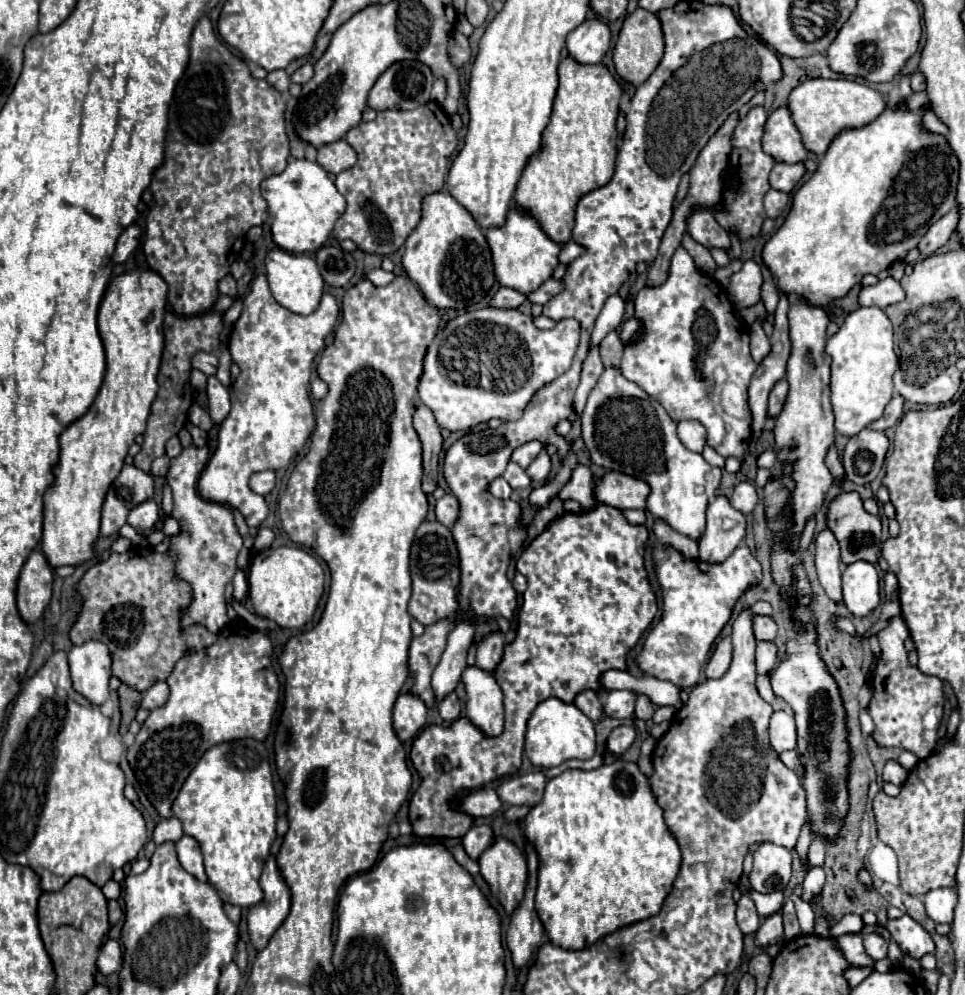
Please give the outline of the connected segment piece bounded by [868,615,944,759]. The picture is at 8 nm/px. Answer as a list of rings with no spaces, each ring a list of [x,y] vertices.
[[[896,615],[888,619],[888,625],[876,633],[880,647],[882,647],[882,657],[878,659],[874,679],[872,679],[872,691],[874,697],[870,701],[870,715],[874,719],[874,733],[872,737],[876,739],[878,745],[884,747],[900,747],[906,751],[912,751],[918,759],[926,759],[934,751],[936,741],[924,741],[924,725],[922,719],[932,707],[940,707],[944,703],[944,693],[942,693],[942,681],[938,677],[924,675],[918,667],[908,665],[904,641],[908,637],[908,627],[902,619],[902,615]]]

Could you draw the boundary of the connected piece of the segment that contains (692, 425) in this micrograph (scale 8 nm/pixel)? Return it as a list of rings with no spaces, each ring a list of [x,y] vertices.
[[[680,421],[678,423],[678,437],[690,451],[696,451],[696,453],[704,451],[706,429],[698,421]]]

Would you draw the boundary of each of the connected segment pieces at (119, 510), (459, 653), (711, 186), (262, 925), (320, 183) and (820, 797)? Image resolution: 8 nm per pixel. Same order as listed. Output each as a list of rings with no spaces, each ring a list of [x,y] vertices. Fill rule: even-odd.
[[[124,465],[120,475],[110,485],[102,505],[100,537],[110,537],[118,533],[120,527],[126,523],[130,509],[150,499],[152,493],[154,483],[150,481],[150,475],[134,465]]]
[[[466,619],[466,621],[458,623],[452,629],[452,633],[448,635],[446,649],[432,675],[432,687],[434,687],[438,701],[456,689],[462,669],[466,667],[466,651],[474,639],[474,631],[476,631],[474,621]]]
[[[734,113],[734,115],[730,115],[730,117],[726,119],[726,123],[714,133],[714,137],[712,137],[712,139],[706,143],[706,147],[700,151],[698,161],[696,161],[696,165],[694,165],[692,171],[690,171],[690,189],[688,189],[688,195],[686,195],[686,197],[676,205],[676,209],[674,209],[672,221],[670,221],[670,225],[668,225],[664,237],[662,237],[658,257],[656,257],[656,261],[650,265],[650,273],[648,273],[648,283],[646,283],[646,285],[660,285],[660,283],[666,281],[670,257],[672,257],[672,253],[680,247],[684,233],[688,231],[688,229],[684,229],[684,221],[688,221],[688,213],[692,213],[692,209],[712,209],[712,207],[720,201],[720,197],[722,197],[720,173],[722,173],[724,167],[728,165],[728,155],[730,155],[730,149],[732,149],[732,147],[730,147],[730,135],[732,135],[736,123],[738,123],[738,115]]]
[[[268,857],[264,865],[264,873],[260,877],[260,887],[264,891],[264,899],[248,909],[248,935],[250,943],[260,951],[268,945],[274,931],[282,925],[290,911],[290,889],[280,877],[274,857]]]
[[[294,159],[280,175],[264,179],[262,197],[268,203],[272,241],[290,253],[314,253],[320,249],[346,209],[346,199],[338,193],[332,177],[318,163],[308,159]]]
[[[800,607],[796,617],[806,623],[804,631],[794,631],[788,639],[788,657],[770,673],[770,683],[774,695],[782,697],[792,709],[798,725],[798,753],[800,761],[806,767],[806,775],[802,779],[808,801],[808,815],[814,823],[814,831],[822,837],[832,837],[842,827],[844,815],[848,811],[846,803],[846,777],[848,777],[848,743],[846,743],[846,713],[838,695],[836,681],[826,671],[824,661],[818,655],[818,647],[814,643],[816,629],[812,625],[812,611],[808,607]]]

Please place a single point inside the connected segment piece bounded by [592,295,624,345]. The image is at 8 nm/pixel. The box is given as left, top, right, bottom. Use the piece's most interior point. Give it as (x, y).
(611, 316)

